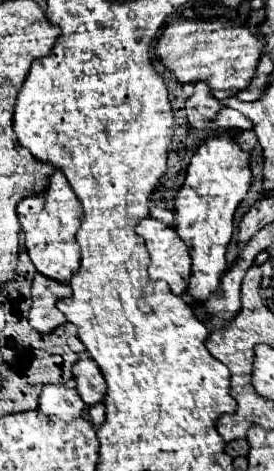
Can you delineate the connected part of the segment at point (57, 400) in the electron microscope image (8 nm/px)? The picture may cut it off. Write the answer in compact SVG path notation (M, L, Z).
M46 386L38 402L38 412L64 422L72 422L74 418L78 418L84 412L84 408L86 404L80 400L78 392L74 388L64 386Z

